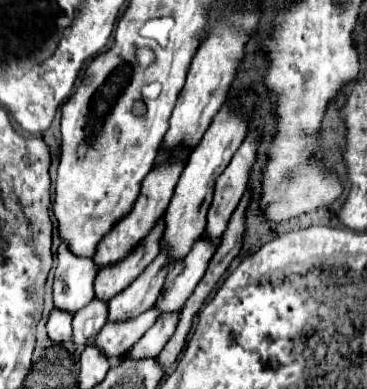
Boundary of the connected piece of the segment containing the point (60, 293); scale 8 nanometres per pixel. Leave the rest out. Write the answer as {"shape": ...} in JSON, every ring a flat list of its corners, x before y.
{"shape":[[60,243,58,267,54,273,54,305,76,313,82,305,94,299,94,277,98,275,98,263,92,257,78,257]]}

